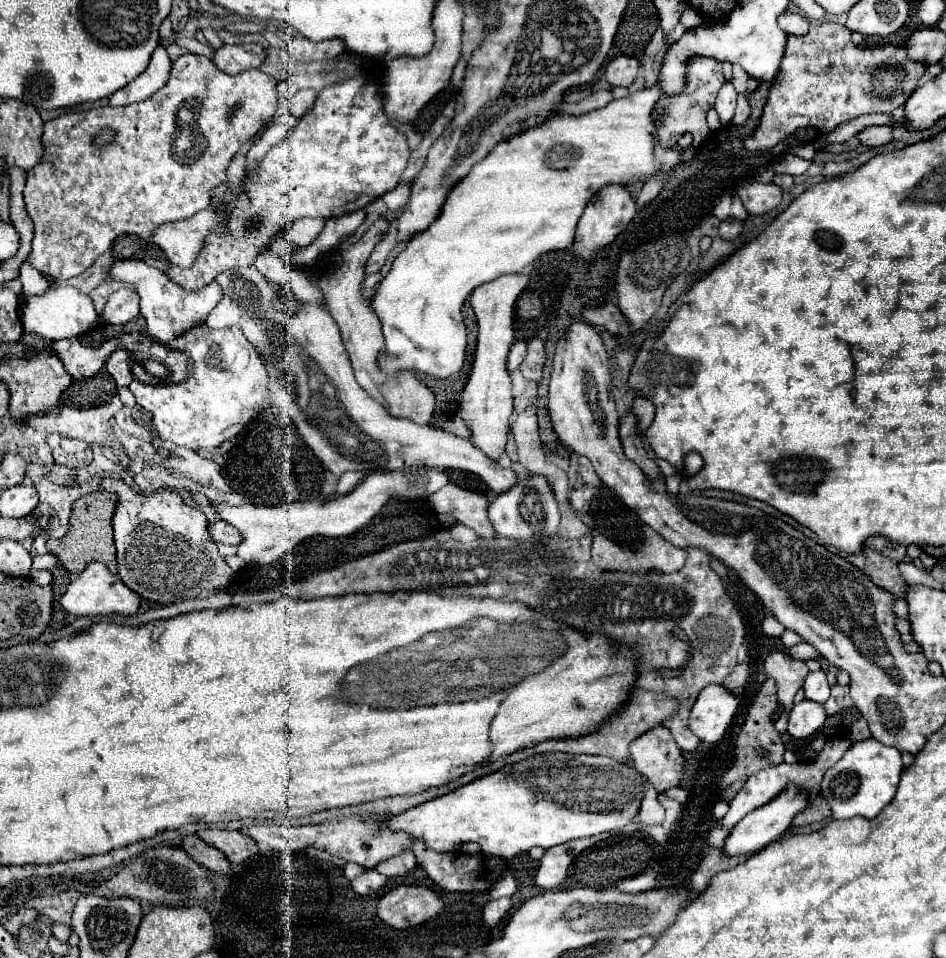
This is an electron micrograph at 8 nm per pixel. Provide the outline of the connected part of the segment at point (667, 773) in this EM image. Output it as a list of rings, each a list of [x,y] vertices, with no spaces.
[[[656,726],[636,738],[630,744],[630,754],[636,770],[642,772],[660,794],[680,784],[686,762],[666,726]]]

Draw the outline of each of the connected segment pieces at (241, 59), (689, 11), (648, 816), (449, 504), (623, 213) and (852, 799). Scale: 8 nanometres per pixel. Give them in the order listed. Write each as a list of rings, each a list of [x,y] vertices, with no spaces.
[[[260,44],[220,46],[214,56],[214,64],[226,74],[238,74],[242,70],[260,68],[264,60],[266,60],[266,52]]]
[[[688,6],[688,8],[682,12],[680,22],[686,24],[686,28],[694,28],[694,26],[700,26],[700,24],[702,24],[702,16],[700,16],[700,12],[698,12],[694,6]]]
[[[648,784],[646,796],[642,800],[642,808],[640,808],[640,820],[646,826],[658,826],[664,822],[664,808],[658,802],[658,792]]]
[[[446,484],[442,490],[428,498],[430,506],[436,512],[450,512],[458,522],[472,528],[480,538],[492,540],[496,536],[490,520],[488,520],[488,496],[462,490],[456,484]]]
[[[608,186],[598,196],[594,196],[590,202],[592,204],[586,206],[586,210],[578,222],[576,238],[574,238],[574,254],[584,264],[592,264],[594,258],[606,246],[610,246],[616,240],[616,236],[622,234],[626,230],[626,226],[632,222],[632,218],[636,216],[636,204],[632,200],[628,188],[624,188],[624,186],[612,186],[612,188]]]
[[[874,738],[852,744],[842,756],[842,760],[838,760],[832,768],[826,770],[822,780],[822,796],[832,808],[832,818],[874,818],[884,806],[892,802],[902,770],[904,764],[896,748],[884,746]]]

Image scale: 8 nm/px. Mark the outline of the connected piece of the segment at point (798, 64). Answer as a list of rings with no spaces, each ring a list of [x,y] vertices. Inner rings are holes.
[[[812,24],[810,32],[804,36],[788,36],[786,52],[782,58],[782,68],[770,88],[762,118],[758,128],[744,138],[744,148],[750,152],[754,150],[768,150],[774,148],[780,140],[794,134],[798,128],[816,128],[818,132],[826,134],[832,132],[838,124],[858,118],[862,114],[882,112],[890,114],[898,106],[902,106],[908,96],[916,90],[918,80],[924,76],[924,66],[920,62],[908,60],[904,46],[854,46],[850,40],[850,30],[840,24]]]

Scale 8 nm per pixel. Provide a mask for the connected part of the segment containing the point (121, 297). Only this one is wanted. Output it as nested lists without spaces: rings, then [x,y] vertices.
[[[122,288],[110,296],[102,318],[110,324],[126,324],[138,314],[140,314],[140,298],[136,296],[136,292]]]

